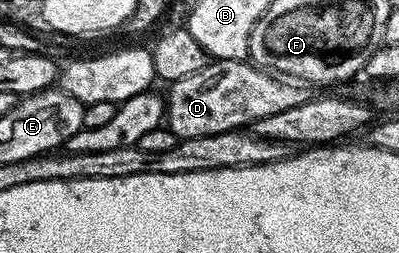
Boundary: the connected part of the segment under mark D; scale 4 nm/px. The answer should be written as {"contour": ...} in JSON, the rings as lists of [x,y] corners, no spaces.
{"contour":[[[212,60],[197,75],[189,75],[180,81],[170,82],[171,94],[165,97],[165,125],[173,131],[176,139],[196,137],[197,135],[217,135],[227,129],[242,129],[254,126],[257,119],[265,115],[277,115],[277,111],[286,111],[288,107],[297,107],[297,103],[311,100],[313,93],[306,84],[292,83],[282,76],[251,64],[250,60],[217,61]]]}

